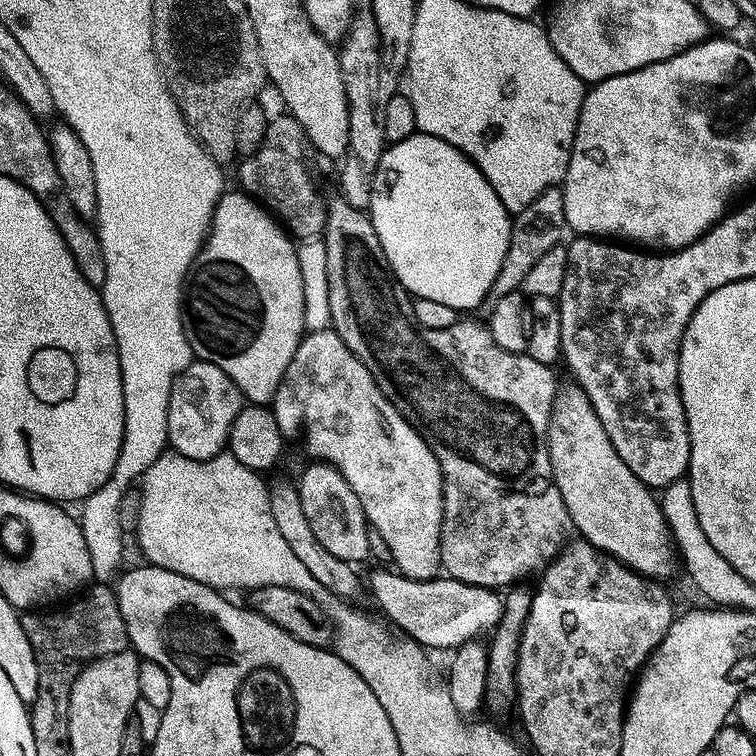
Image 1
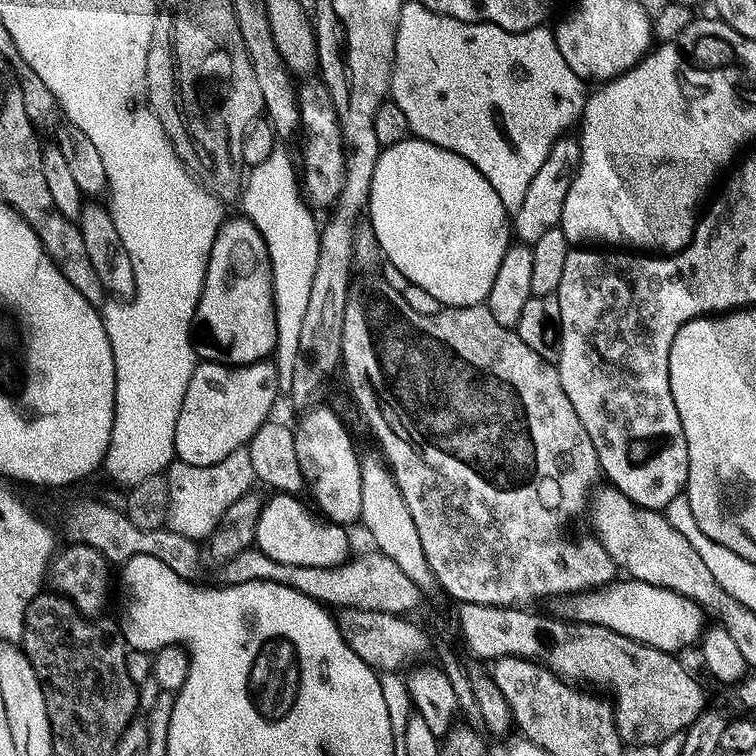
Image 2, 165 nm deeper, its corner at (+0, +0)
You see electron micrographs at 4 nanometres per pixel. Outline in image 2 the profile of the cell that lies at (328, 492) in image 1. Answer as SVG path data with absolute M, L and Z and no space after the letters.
M324 407L307 409L301 415L304 417L300 425L295 425L294 446L297 448L298 465L307 491L312 491L311 503L318 509L319 515L331 520L333 524L355 525L362 510L360 456L352 445L352 436L347 426L336 417L334 409Z

